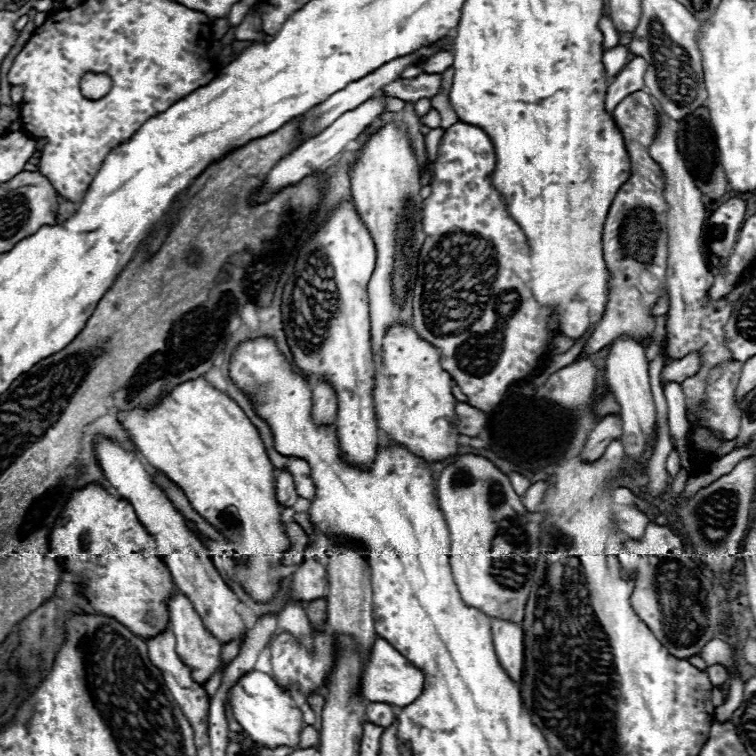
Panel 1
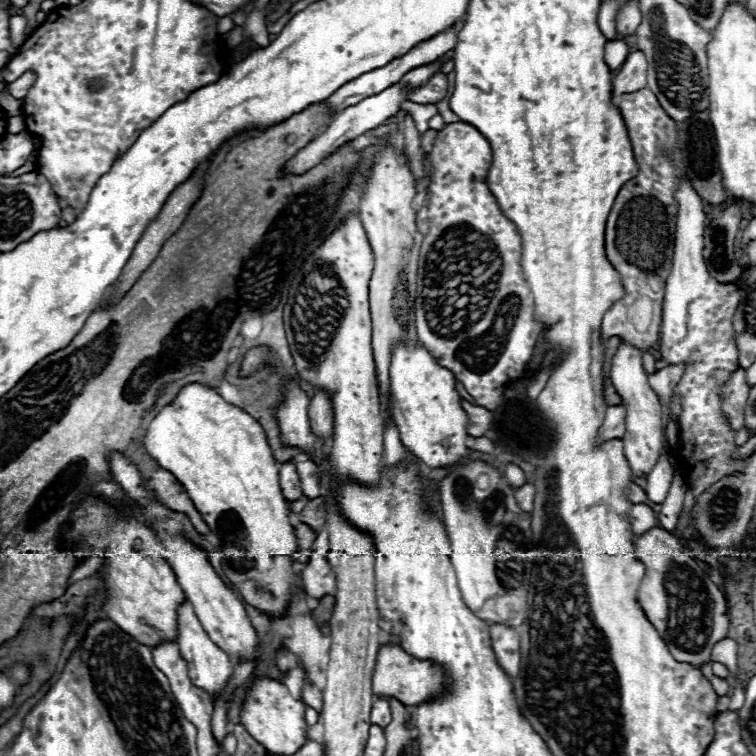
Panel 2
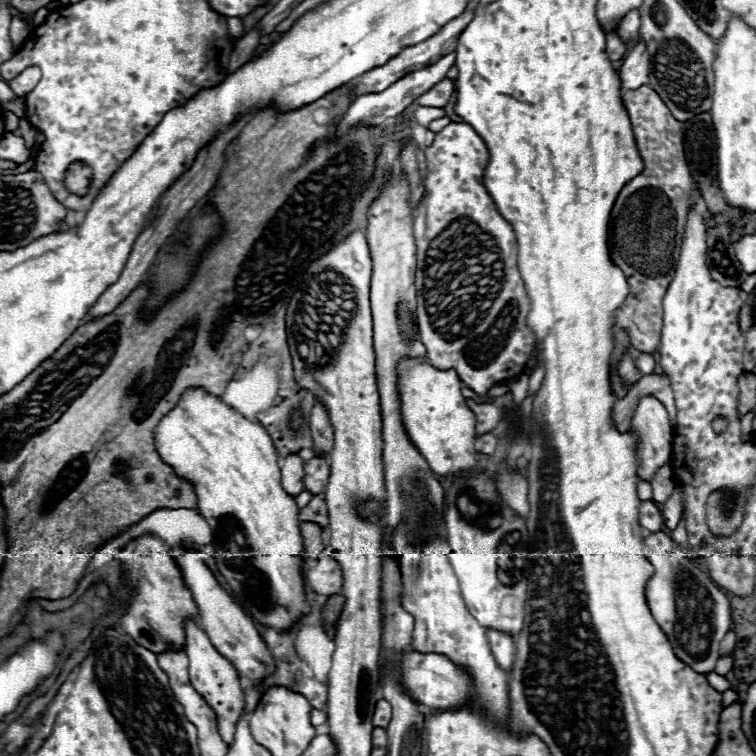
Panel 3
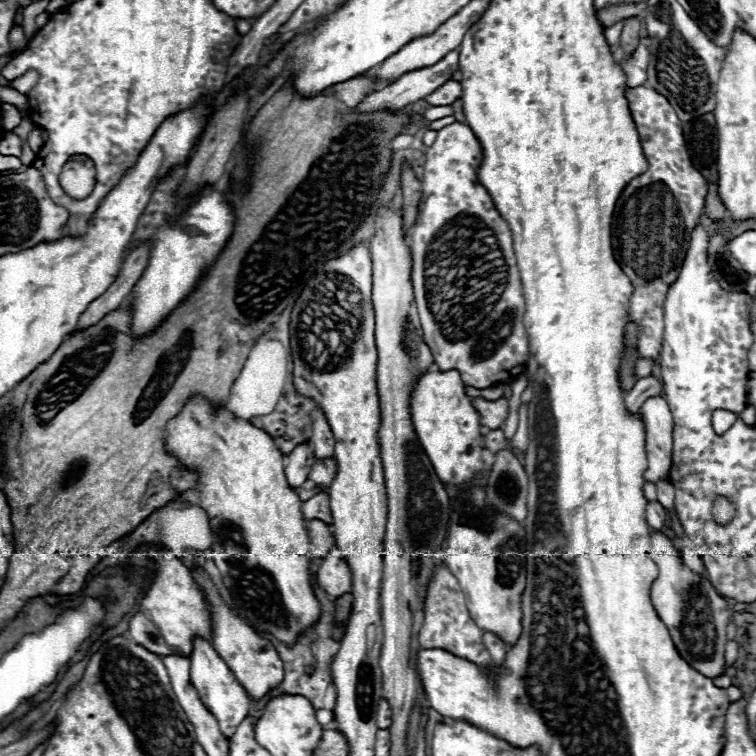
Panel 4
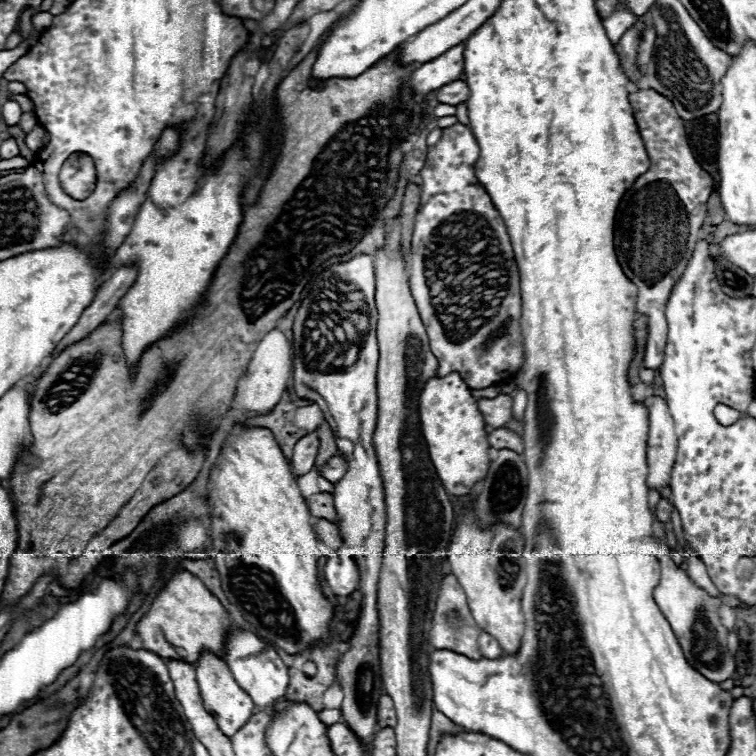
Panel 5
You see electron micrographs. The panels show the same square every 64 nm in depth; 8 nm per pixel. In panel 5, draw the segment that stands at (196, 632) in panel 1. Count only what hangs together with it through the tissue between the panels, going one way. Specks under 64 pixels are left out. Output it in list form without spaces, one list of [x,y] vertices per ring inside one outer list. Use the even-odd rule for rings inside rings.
[[[204,652],[200,656],[200,662],[196,666],[196,682],[198,682],[200,694],[202,694],[204,708],[214,716],[214,720],[220,726],[220,730],[228,738],[232,734],[236,734],[254,716],[254,702],[252,702],[252,698],[238,686],[238,682],[234,680],[230,668],[220,658],[216,658],[214,654]]]

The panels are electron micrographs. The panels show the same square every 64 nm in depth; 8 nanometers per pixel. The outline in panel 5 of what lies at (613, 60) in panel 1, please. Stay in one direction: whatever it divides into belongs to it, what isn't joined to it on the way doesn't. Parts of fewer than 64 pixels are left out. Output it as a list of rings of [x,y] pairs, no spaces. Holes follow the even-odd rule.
[[[618,4],[618,6],[612,10],[612,14],[602,20],[602,24],[604,24],[604,28],[606,28],[606,34],[608,34],[608,38],[610,38],[612,44],[618,44],[618,40],[622,38],[622,34],[624,34],[630,26],[634,26],[636,22],[638,22],[638,16],[634,16],[632,10],[630,10],[628,6],[624,6],[624,4]]]

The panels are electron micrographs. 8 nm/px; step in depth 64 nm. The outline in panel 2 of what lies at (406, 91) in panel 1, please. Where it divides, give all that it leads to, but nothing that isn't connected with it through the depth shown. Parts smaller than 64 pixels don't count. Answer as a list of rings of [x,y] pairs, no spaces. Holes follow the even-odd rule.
[[[436,74],[426,86],[416,88],[410,94],[410,100],[416,104],[438,104],[448,92],[448,78],[446,74]]]

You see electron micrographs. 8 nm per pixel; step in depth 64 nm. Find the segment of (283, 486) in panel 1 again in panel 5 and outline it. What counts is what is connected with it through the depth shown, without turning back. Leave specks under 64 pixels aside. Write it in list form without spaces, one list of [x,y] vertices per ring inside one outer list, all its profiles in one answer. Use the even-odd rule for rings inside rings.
[[[312,430],[304,438],[300,438],[300,442],[296,442],[294,454],[292,454],[292,460],[290,460],[294,476],[308,474],[314,468],[314,462],[316,462],[316,456],[318,456],[318,446],[320,446],[320,438],[318,438],[316,430]]]

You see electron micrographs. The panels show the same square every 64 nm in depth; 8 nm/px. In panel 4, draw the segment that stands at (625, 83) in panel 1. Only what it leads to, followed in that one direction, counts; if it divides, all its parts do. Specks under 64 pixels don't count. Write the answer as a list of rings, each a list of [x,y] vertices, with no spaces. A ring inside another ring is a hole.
[[[648,36],[646,38],[640,38],[638,48],[634,50],[632,58],[624,66],[626,84],[630,88],[636,88],[642,82],[646,82],[646,68],[648,68],[648,58],[650,58],[650,44],[652,44],[652,40]]]

